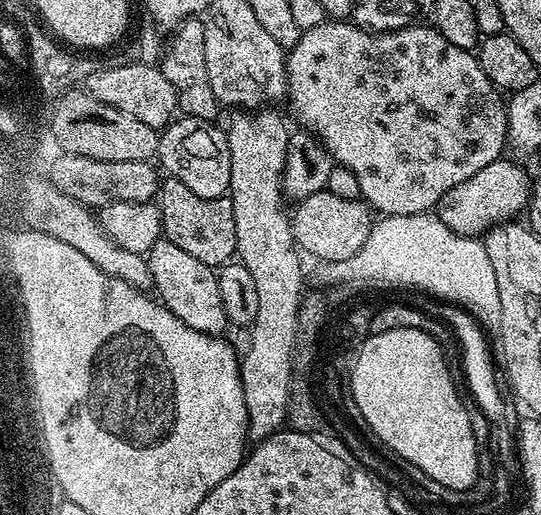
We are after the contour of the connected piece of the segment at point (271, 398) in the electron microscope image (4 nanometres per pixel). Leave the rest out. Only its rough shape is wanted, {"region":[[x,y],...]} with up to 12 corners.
{"region":[[276,109],[229,123],[236,255],[258,317],[240,359],[249,440],[285,426],[304,271]]}

